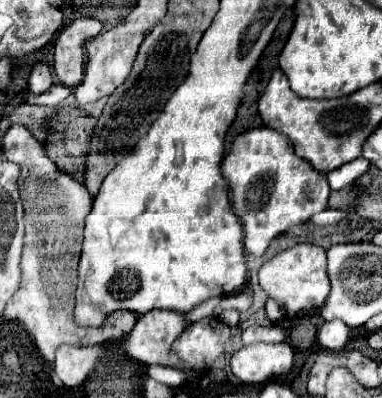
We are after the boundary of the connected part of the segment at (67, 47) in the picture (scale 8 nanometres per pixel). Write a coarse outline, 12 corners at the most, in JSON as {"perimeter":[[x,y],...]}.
{"perimeter":[[95,18],[73,20],[55,42],[57,80],[83,80],[85,42],[101,32]]}

